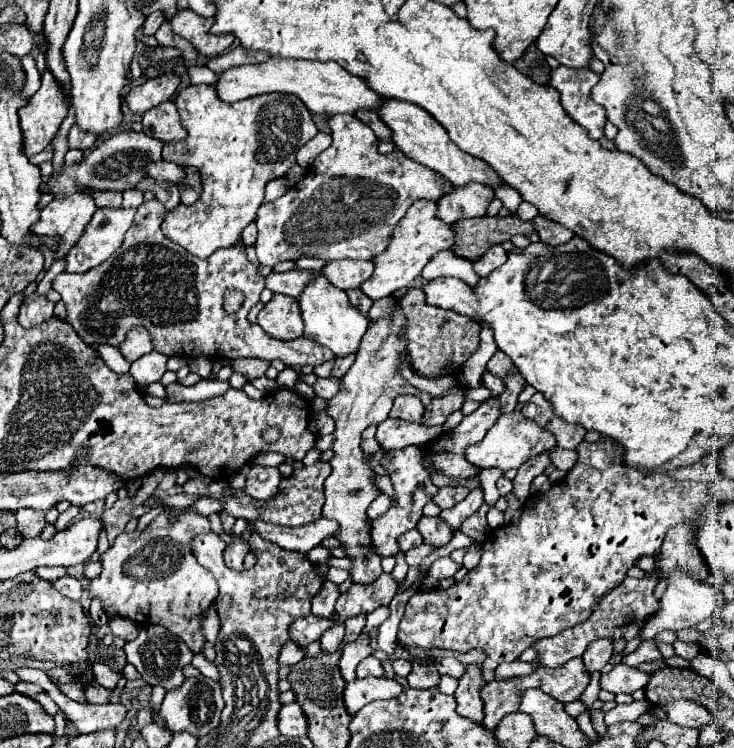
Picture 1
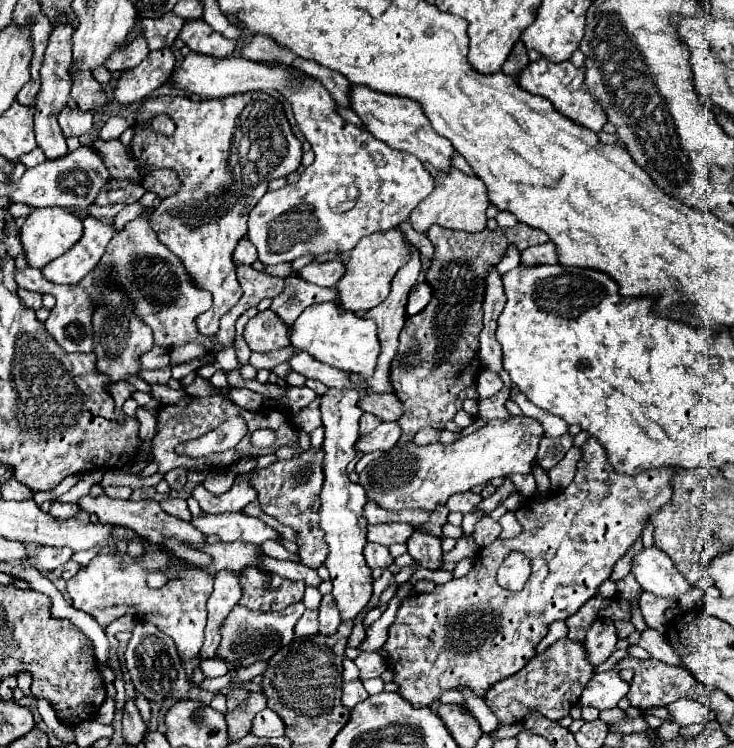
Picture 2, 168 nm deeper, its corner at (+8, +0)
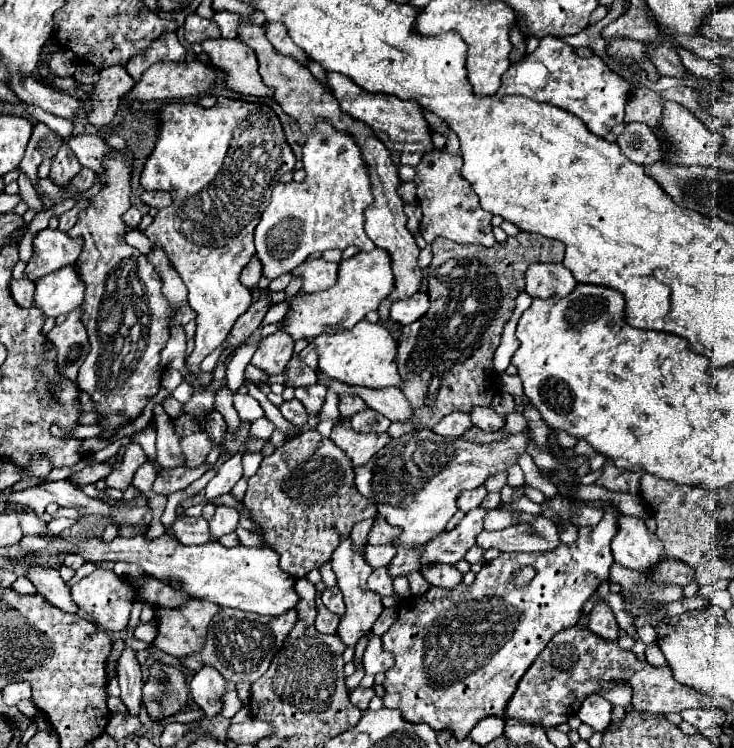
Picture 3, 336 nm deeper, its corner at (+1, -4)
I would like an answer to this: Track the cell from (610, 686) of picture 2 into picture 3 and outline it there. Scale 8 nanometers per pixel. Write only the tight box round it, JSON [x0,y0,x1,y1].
[577,695,613,731]

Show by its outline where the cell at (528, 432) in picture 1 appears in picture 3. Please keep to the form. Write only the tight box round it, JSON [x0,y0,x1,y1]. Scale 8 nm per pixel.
[355,429,529,547]

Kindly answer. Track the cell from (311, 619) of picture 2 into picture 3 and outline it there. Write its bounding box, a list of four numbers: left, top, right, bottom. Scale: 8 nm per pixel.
[315,597,339,635]

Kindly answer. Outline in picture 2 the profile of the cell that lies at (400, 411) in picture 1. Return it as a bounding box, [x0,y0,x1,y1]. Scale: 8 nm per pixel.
[360,393,402,421]

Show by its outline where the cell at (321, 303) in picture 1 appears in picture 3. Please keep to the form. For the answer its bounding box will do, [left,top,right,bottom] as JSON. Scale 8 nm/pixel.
[313,319,403,389]

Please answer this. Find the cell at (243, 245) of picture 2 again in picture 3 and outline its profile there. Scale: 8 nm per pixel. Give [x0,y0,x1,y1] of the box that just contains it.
[241,257,261,289]

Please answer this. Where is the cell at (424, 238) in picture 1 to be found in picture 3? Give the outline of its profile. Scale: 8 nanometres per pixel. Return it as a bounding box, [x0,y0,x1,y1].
[281,249,393,341]

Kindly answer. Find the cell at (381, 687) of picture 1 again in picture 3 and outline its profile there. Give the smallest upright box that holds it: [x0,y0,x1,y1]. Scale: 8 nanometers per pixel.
[349,687,375,711]

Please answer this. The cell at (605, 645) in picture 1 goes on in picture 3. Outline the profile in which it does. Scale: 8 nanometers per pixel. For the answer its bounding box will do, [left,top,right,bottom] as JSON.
[589,598,619,641]

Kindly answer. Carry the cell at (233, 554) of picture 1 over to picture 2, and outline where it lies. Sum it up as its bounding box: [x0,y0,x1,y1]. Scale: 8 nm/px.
[200,571,240,657]

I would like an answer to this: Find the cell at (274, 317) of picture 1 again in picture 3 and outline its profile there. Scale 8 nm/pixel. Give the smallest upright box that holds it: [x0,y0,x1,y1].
[251,329,295,375]

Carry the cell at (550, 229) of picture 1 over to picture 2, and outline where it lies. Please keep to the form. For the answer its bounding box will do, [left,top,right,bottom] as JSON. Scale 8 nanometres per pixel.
[522,241,558,265]

